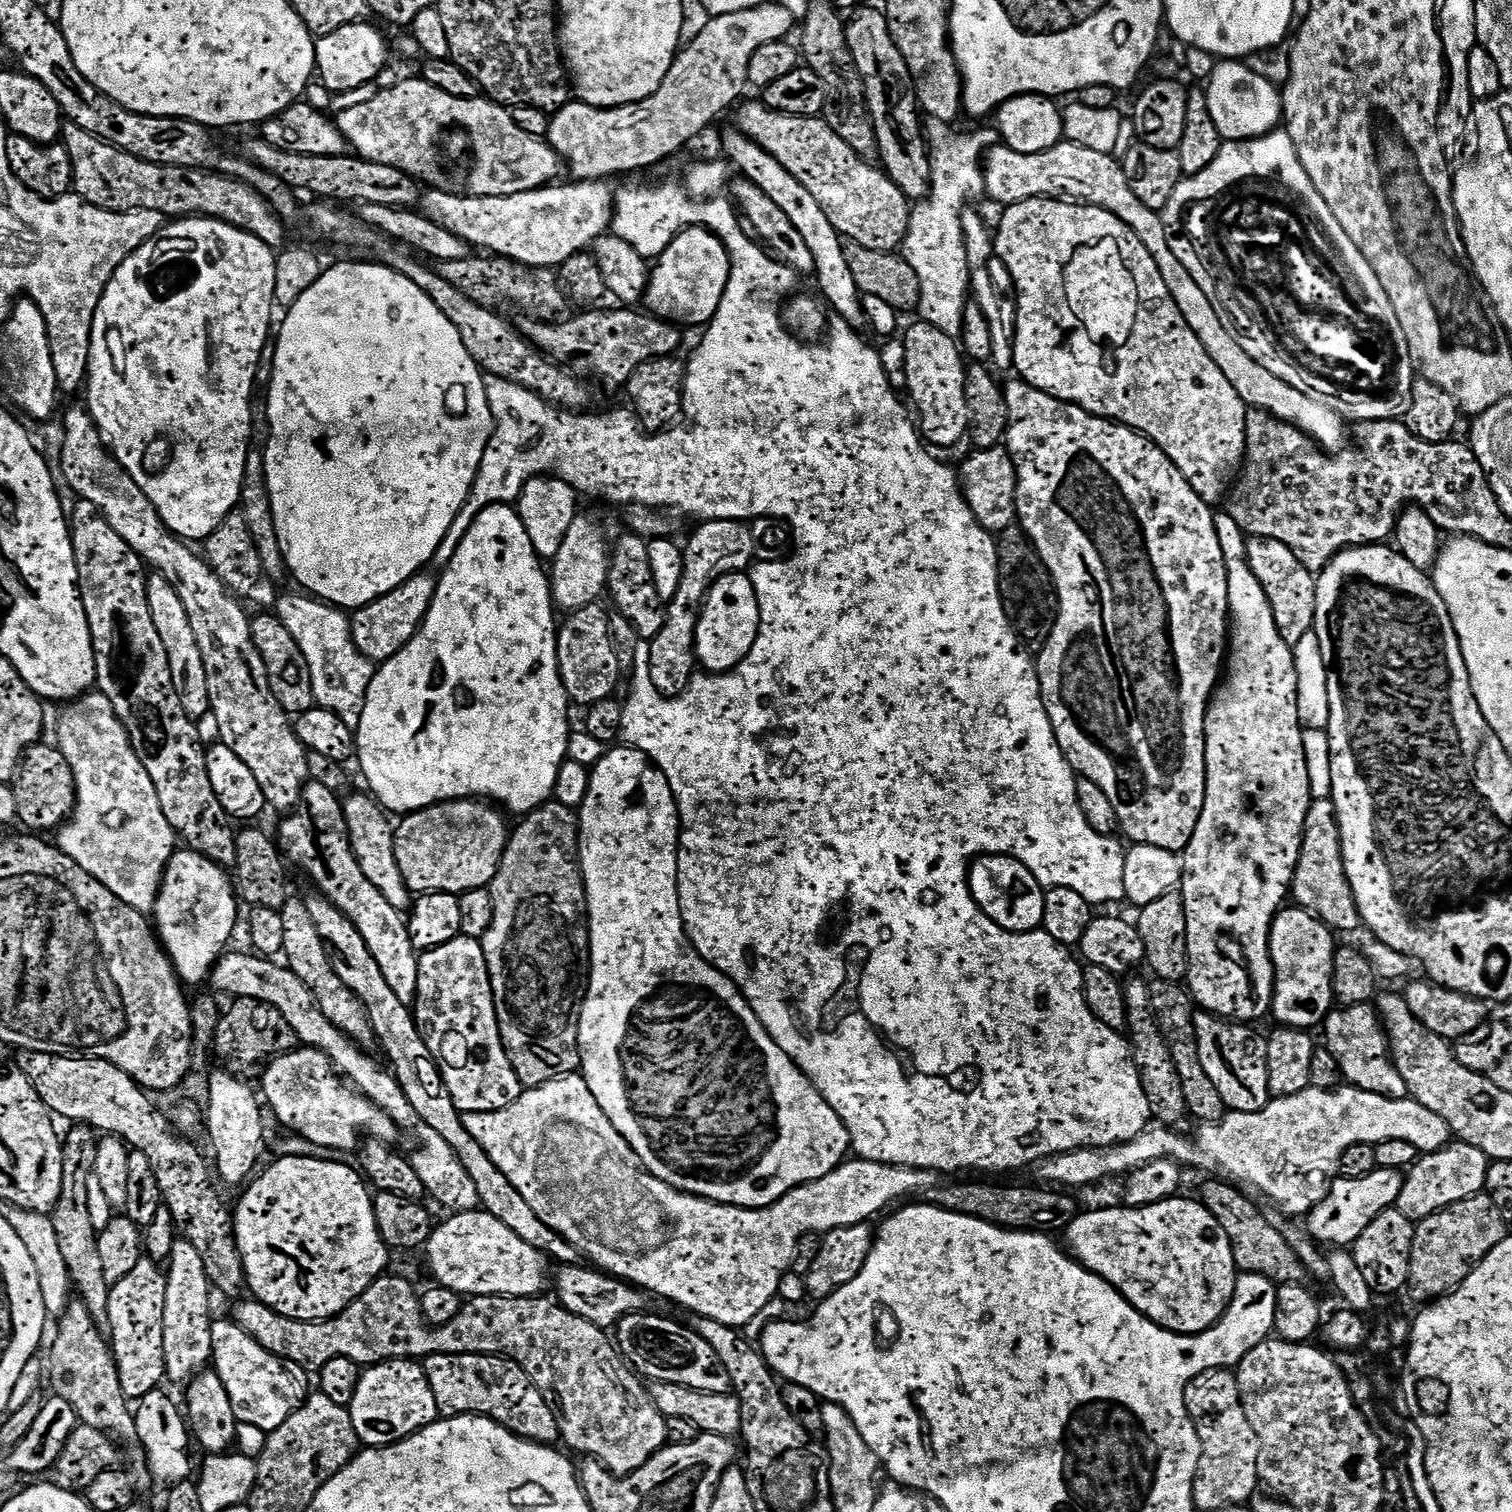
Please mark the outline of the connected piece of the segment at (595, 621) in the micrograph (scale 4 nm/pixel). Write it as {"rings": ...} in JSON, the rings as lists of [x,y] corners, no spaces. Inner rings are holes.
{"rings":[[[594,603],[588,604],[585,608],[575,609],[569,615],[572,617],[565,624],[563,621],[559,625],[556,634],[560,677],[573,705],[587,706],[607,700],[620,684],[622,669],[610,642],[609,613],[603,612],[600,607],[599,603]]]}

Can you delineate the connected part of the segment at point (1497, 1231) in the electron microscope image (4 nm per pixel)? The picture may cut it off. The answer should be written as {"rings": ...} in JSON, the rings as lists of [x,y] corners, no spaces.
{"rings":[[[1487,1194],[1462,1198],[1462,1202],[1454,1202],[1454,1206],[1430,1214],[1430,1218],[1416,1224],[1414,1246],[1410,1250],[1407,1295],[1424,1300],[1420,1302],[1447,1296],[1484,1261],[1494,1246],[1501,1244],[1509,1232],[1502,1210]]]}

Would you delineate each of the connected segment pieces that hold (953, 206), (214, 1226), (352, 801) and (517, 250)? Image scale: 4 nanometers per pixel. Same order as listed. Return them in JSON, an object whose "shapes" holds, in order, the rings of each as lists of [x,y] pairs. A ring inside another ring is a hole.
{"shapes":[[[[929,119],[924,124],[924,134],[928,141],[928,155],[932,158],[932,190],[927,197],[911,209],[908,221],[908,232],[904,235],[902,255],[910,266],[914,266],[914,274],[918,274],[920,283],[920,306],[918,316],[921,321],[932,323],[944,334],[959,337],[964,325],[964,306],[970,294],[968,278],[968,259],[962,234],[961,212],[965,211],[971,196],[985,195],[984,170],[982,157],[990,147],[988,136],[984,132],[959,132],[956,126],[941,120]]],[[[20,1050],[15,1056],[15,1067],[30,1080],[30,1085],[34,1086],[53,1117],[88,1124],[97,1133],[118,1136],[129,1149],[146,1154],[179,1235],[190,1241],[202,1257],[209,1285],[219,1295],[221,1292],[224,1296],[239,1297],[239,1292],[245,1291],[246,1281],[244,1263],[236,1245],[236,1232],[232,1228],[233,1213],[212,1189],[213,1169],[188,1141],[191,1139],[175,1131],[168,1132],[169,1117],[149,1103],[144,1089],[130,1078],[130,1074],[118,1070],[118,1066],[110,1062],[79,1054],[59,1056],[38,1050]]],[[[371,795],[344,796],[344,817],[346,818],[346,830],[350,838],[350,846],[354,850],[354,858],[358,858],[358,866],[362,866],[362,874],[370,878],[370,882],[390,906],[394,906],[402,914],[411,909],[414,899],[413,893],[408,891],[406,882],[402,878],[402,872],[398,870],[398,858],[394,858],[394,824],[389,813],[385,812]]],[[[582,180],[579,182],[567,182],[568,184],[560,184],[561,182],[553,183],[551,186],[543,188],[535,188],[529,192],[522,194],[510,194],[509,196],[474,196],[471,194],[463,194],[459,196],[456,192],[440,192],[444,190],[428,190],[428,193],[421,195],[418,200],[419,211],[426,218],[430,218],[434,222],[438,222],[438,226],[442,226],[446,230],[450,230],[450,234],[454,234],[458,238],[462,238],[473,249],[483,250],[488,254],[504,256],[507,260],[515,260],[518,264],[528,264],[532,268],[551,268],[559,269],[562,262],[566,262],[566,258],[570,258],[574,254],[591,249],[596,243],[599,236],[605,235],[613,227],[612,209],[614,207],[614,188],[608,182],[603,180]]]]}

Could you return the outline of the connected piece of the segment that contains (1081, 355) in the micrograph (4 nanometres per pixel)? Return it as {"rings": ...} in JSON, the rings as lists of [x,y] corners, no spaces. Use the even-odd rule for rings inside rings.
{"rings":[[[1039,196],[1026,202],[1009,204],[1003,209],[1003,212],[1004,217],[1001,218],[1000,225],[997,228],[995,225],[994,228],[994,256],[999,263],[1001,260],[1008,267],[1008,276],[1012,279],[1013,286],[1016,287],[1016,324],[1014,320],[1014,335],[1012,337],[1012,365],[1015,375],[1019,379],[1026,381],[1030,386],[1034,386],[1051,396],[1056,396],[1059,400],[1066,401],[1067,404],[1077,404],[1079,408],[1086,410],[1091,416],[1102,416],[1105,420],[1115,420],[1117,424],[1125,424],[1126,427],[1132,428],[1135,432],[1141,432],[1147,440],[1152,440],[1163,450],[1166,458],[1170,458],[1170,462],[1174,462],[1174,466],[1178,466],[1178,470],[1182,470],[1186,482],[1190,482],[1190,486],[1194,486],[1194,494],[1198,494],[1198,498],[1202,498],[1210,506],[1216,506],[1219,500],[1221,503],[1227,497],[1244,462],[1246,414],[1250,409],[1247,404],[1242,402],[1242,398],[1238,398],[1238,390],[1234,390],[1234,386],[1230,386],[1226,374],[1222,374],[1222,370],[1218,370],[1218,366],[1214,363],[1214,358],[1210,358],[1210,354],[1206,354],[1206,346],[1202,346],[1202,342],[1198,342],[1198,334],[1194,334],[1194,330],[1190,330],[1190,325],[1186,323],[1186,318],[1182,318],[1182,310],[1178,310],[1178,306],[1174,306],[1174,298],[1170,298],[1170,290],[1166,290],[1166,282],[1162,282],[1162,274],[1158,270],[1158,262],[1154,262],[1150,250],[1146,250],[1146,246],[1142,246],[1138,234],[1134,234],[1134,230],[1130,230],[1130,226],[1126,226],[1126,222],[1122,222],[1122,218],[1118,218],[1101,208],[1096,208],[1093,204],[1082,204],[1069,202],[1063,198]]]}

